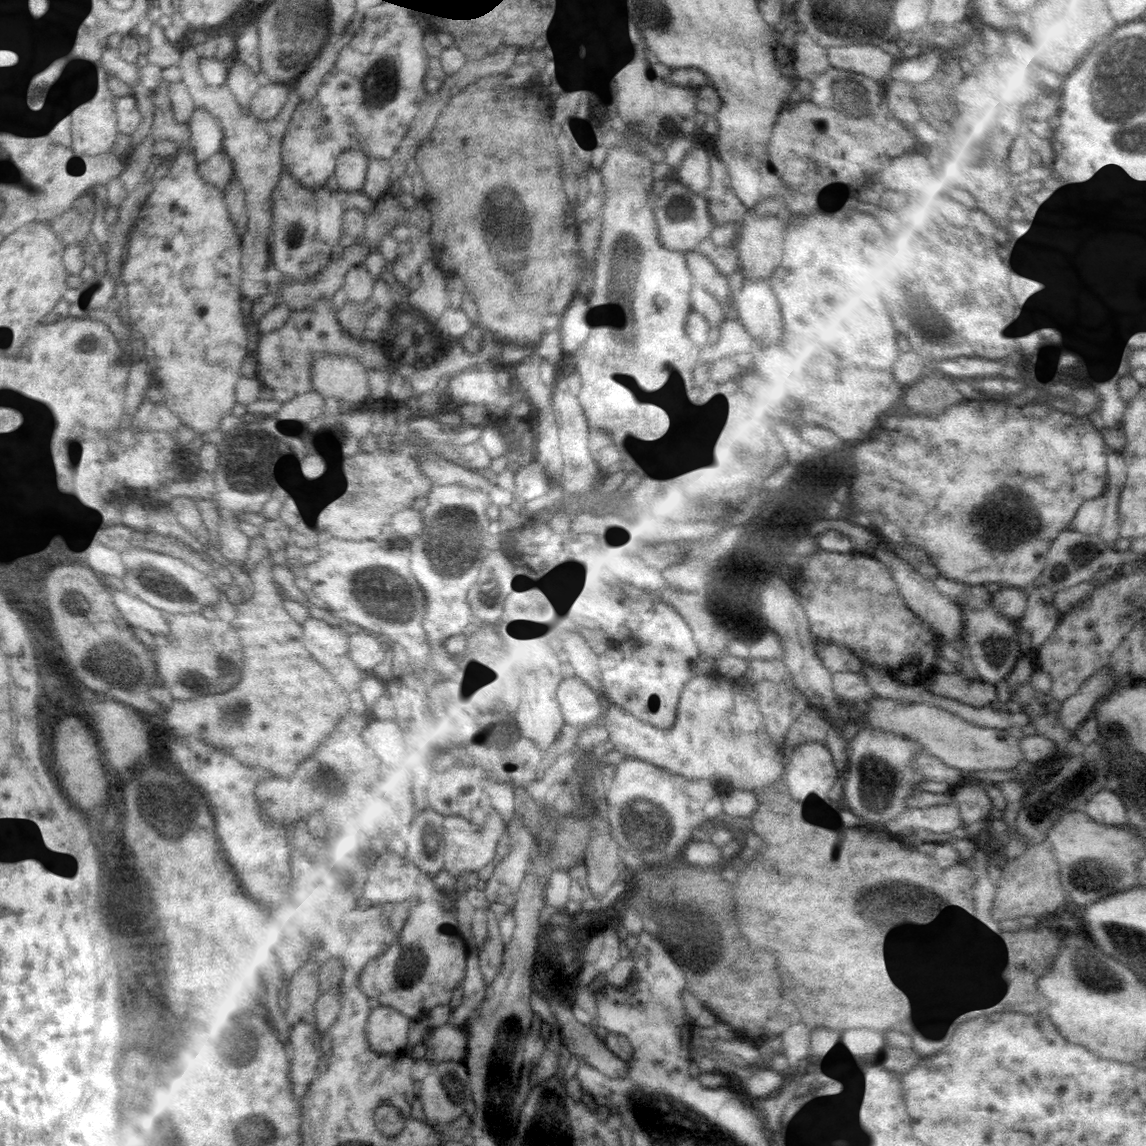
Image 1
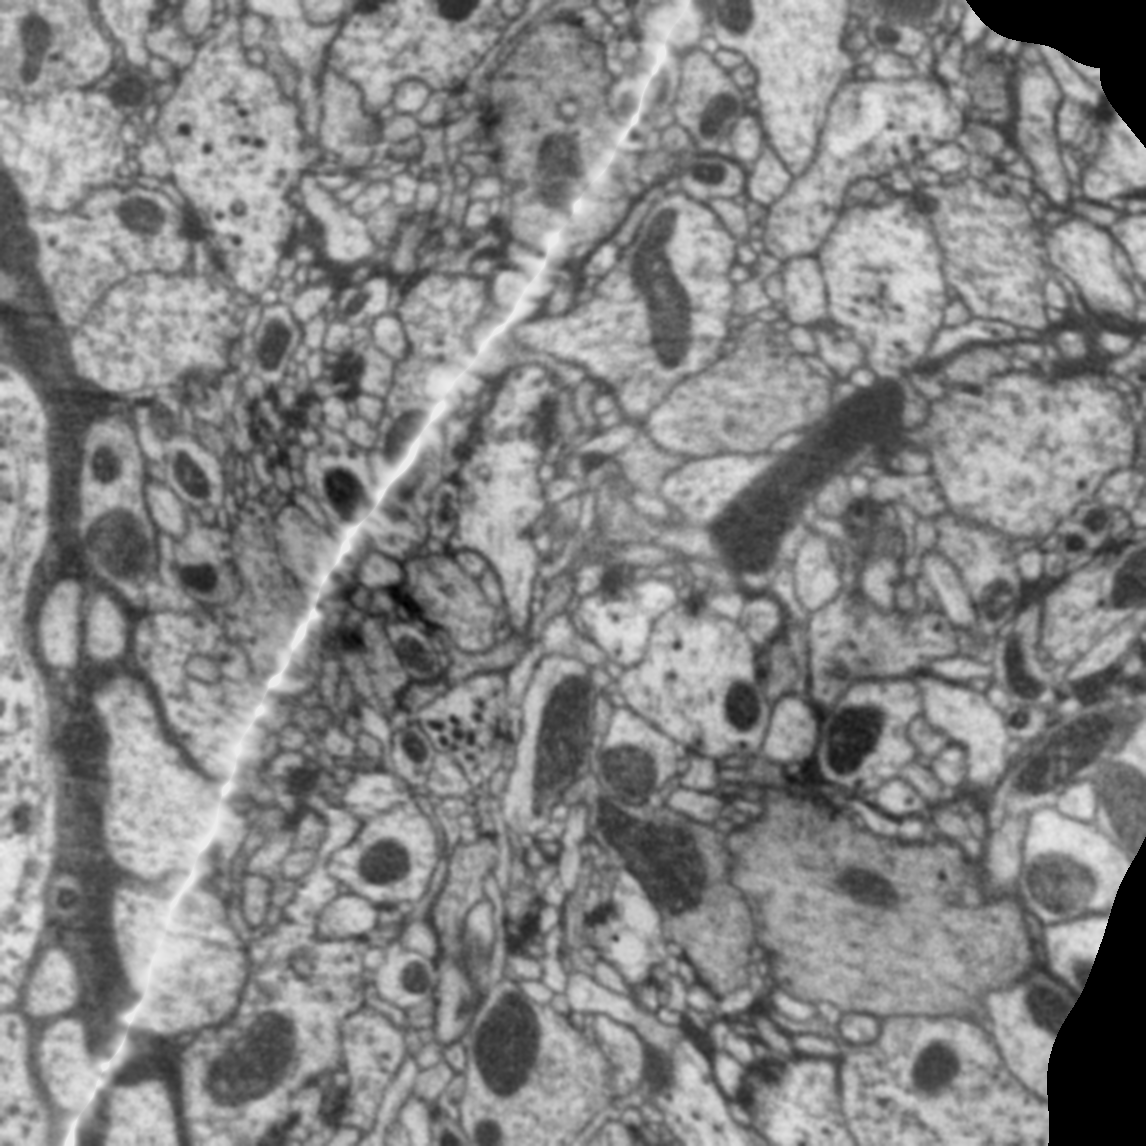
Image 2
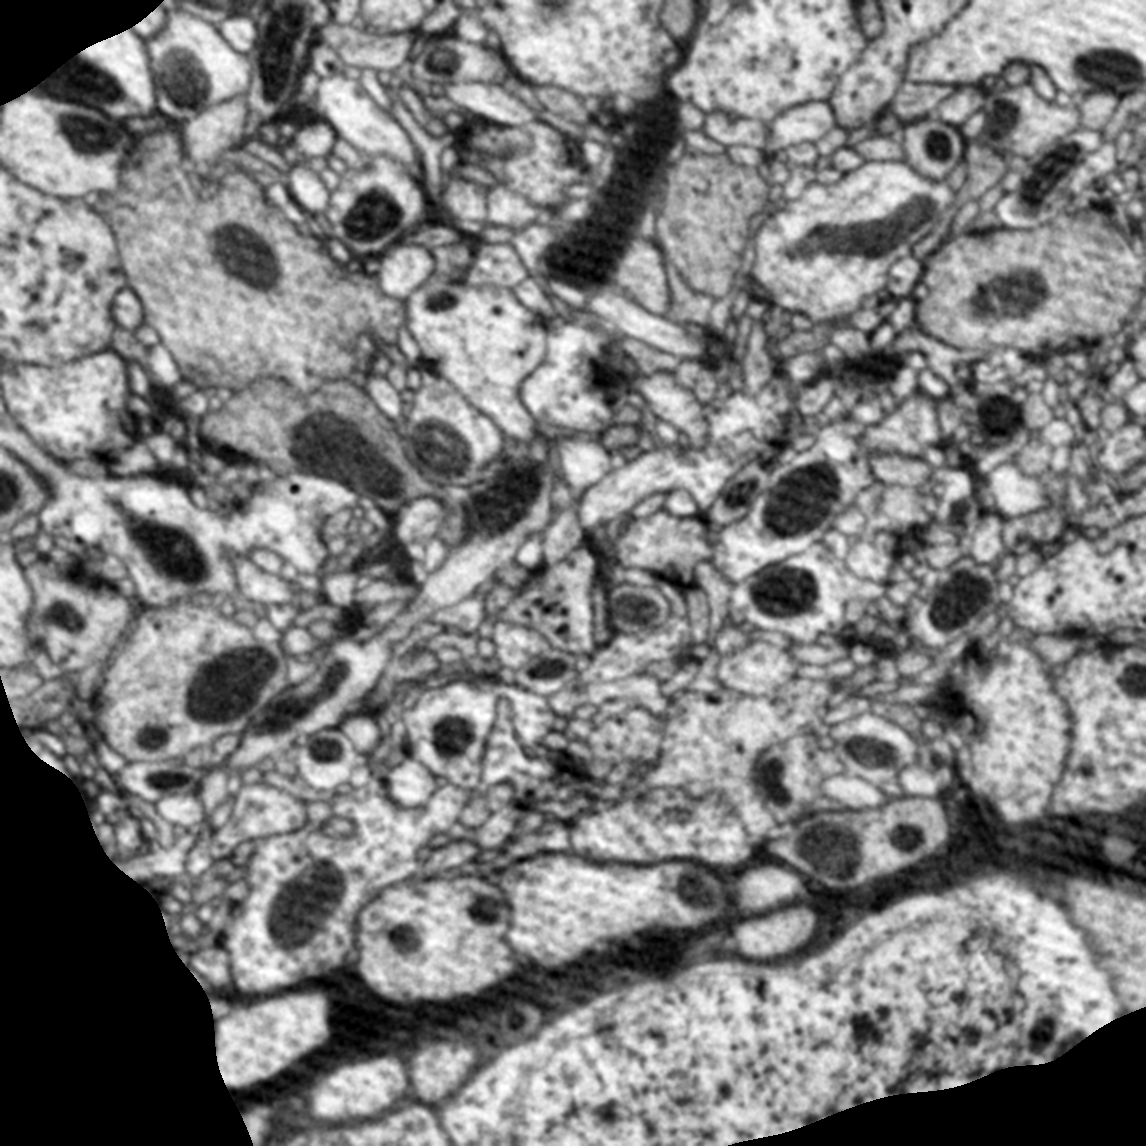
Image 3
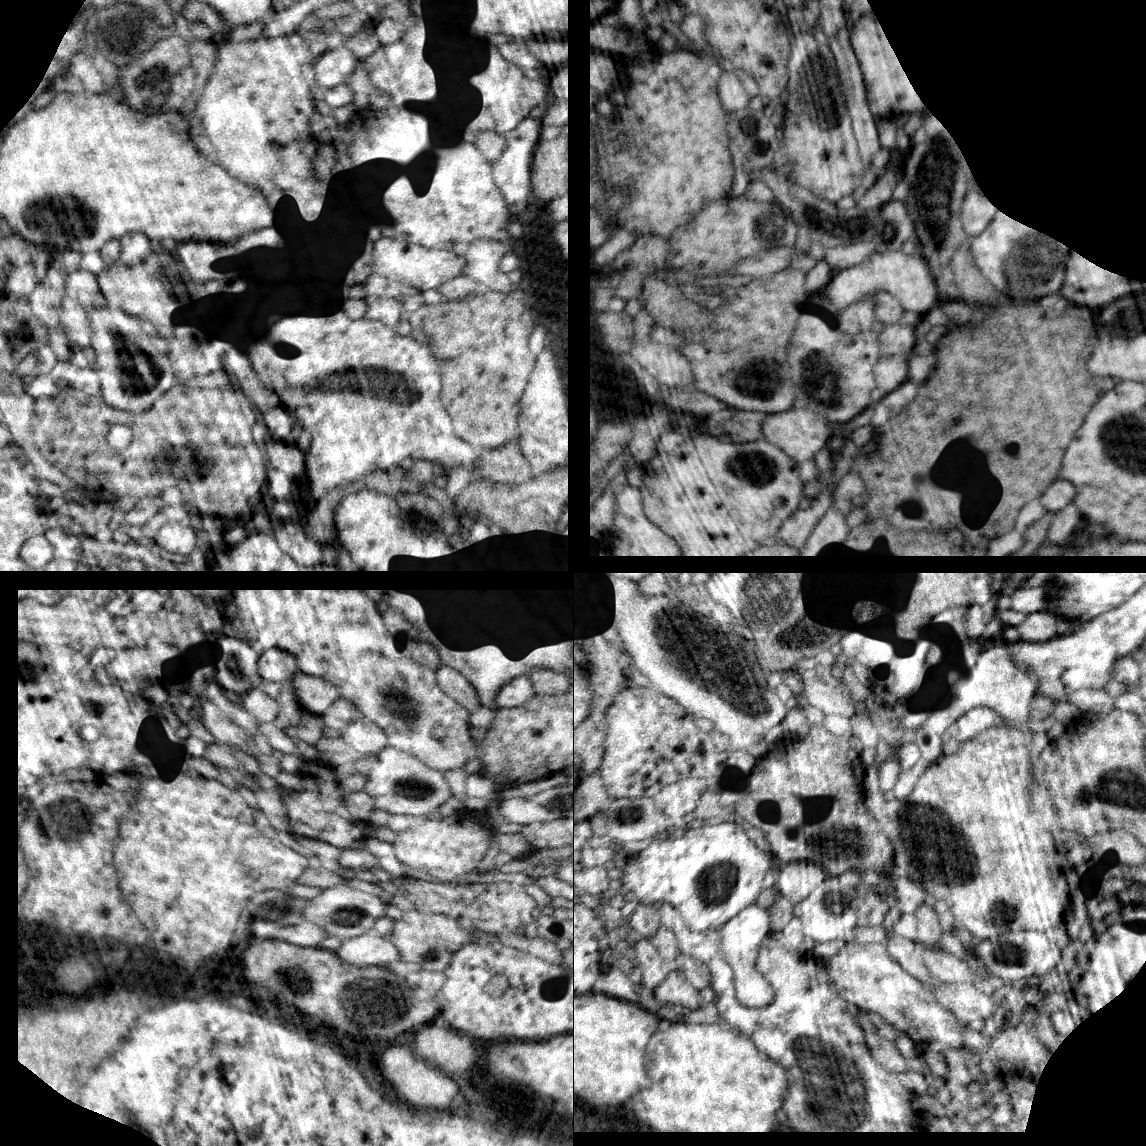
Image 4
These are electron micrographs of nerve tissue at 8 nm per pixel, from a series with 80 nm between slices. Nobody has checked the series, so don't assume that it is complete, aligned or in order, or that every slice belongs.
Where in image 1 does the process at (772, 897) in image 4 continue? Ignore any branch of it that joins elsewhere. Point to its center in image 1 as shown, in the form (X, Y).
(443, 1042)

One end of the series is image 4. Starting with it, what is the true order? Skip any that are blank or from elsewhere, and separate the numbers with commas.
4, 2, 3, 1

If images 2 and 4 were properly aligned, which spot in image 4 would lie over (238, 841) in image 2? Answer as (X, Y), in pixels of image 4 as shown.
(629, 987)

